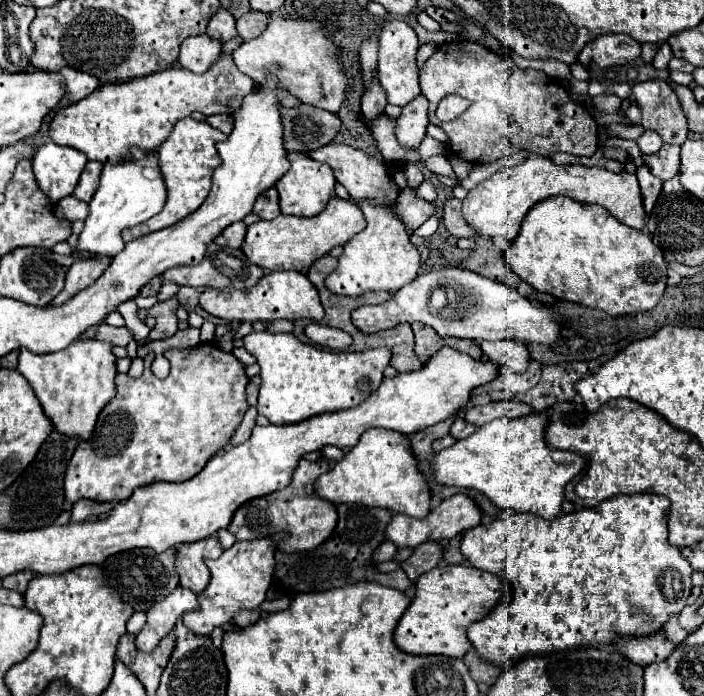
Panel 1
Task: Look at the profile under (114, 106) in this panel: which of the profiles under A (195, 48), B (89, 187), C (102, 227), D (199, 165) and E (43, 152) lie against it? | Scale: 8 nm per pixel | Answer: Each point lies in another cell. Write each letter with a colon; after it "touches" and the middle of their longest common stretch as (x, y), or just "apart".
A: touches (197, 72)
B: touches (97, 161)
C: touches (130, 156)
D: touches (170, 131)
E: touches (71, 147)

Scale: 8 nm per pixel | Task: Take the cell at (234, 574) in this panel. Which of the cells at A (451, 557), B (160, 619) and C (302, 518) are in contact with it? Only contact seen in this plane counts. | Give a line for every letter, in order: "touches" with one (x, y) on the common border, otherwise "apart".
A: apart
B: touches (192, 611)
C: touches (254, 539)

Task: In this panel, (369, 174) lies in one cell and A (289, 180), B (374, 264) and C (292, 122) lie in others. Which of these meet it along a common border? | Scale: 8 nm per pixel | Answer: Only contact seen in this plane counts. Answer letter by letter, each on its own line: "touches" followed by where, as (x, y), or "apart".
A: touches (325, 163)
B: touches (373, 199)
C: touches (321, 146)

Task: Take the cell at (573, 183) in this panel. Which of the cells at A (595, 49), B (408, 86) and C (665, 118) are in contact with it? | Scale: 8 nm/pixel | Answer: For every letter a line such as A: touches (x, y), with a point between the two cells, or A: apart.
A: apart
B: apart
C: apart

